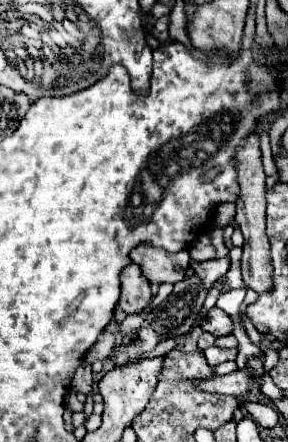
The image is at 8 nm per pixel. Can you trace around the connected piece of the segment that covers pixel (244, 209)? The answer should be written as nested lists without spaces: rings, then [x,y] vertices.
[[[253,133],[249,139],[245,139],[245,145],[235,153],[237,161],[237,171],[239,171],[239,199],[237,199],[237,215],[235,223],[239,225],[245,245],[243,245],[243,257],[241,257],[241,267],[243,267],[243,281],[249,289],[253,291],[269,291],[271,287],[271,263],[269,263],[269,241],[265,235],[265,171],[261,165],[261,151],[259,151],[259,137]]]

